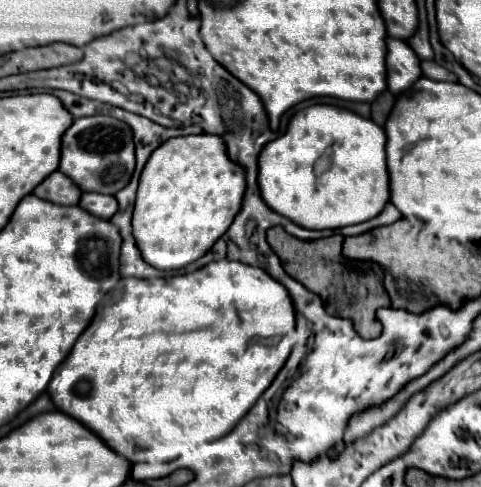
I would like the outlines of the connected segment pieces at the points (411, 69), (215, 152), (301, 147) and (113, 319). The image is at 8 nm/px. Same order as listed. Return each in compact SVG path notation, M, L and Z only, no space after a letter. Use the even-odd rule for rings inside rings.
M388 38L388 56L386 56L386 68L388 68L388 90L394 96L400 96L400 92L410 90L410 86L422 76L420 58L416 52L402 40Z
M200 134L200 136L182 136L178 140L163 142L152 152L148 162L146 162L146 168L142 170L140 186L138 186L138 196L136 196L136 210L134 210L134 218L132 218L136 246L140 248L144 260L148 264L152 264L154 268L160 268L160 270L178 270L178 268L184 268L190 262L196 262L198 258L202 258L216 244L216 240L220 236L224 236L222 232L218 232L218 228L226 228L226 226L222 226L222 222L228 220L228 226L230 226L234 222L234 216L238 216L238 208L242 208L242 196L244 196L244 192L246 192L246 172L244 172L244 168L240 164L234 164L230 160L230 156L226 156L226 144L222 144L222 136Z
M310 106L298 112L284 136L276 138L274 142L266 144L258 158L260 174L258 184L264 202L278 214L290 218L302 228L308 230L326 230L326 228L344 228L352 224L360 224L366 220L376 218L384 206L390 202L390 176L386 166L386 132L382 126L374 124L372 120L364 120L362 116L342 110L336 106ZM332 148L332 164L322 174L314 174L316 160Z
M220 260L210 262L208 266L196 270L194 274L182 274L182 276L170 276L170 278L122 278L116 284L114 292L108 292L100 304L98 310L90 322L90 326L82 332L82 336L76 340L72 352L64 360L64 364L58 366L58 372L54 372L54 380L48 386L48 392L52 394L52 400L58 410L70 414L72 418L80 420L94 432L98 432L118 454L126 456L132 462L170 462L178 458L184 450L212 442L216 438L226 436L236 422L246 416L246 412L256 404L256 400L270 388L274 376L282 370L286 358L290 356L292 344L288 344L286 336L294 336L296 318L294 318L294 304L290 300L290 294L278 280L274 280L270 274L262 272L262 268L252 268L246 264ZM278 338L276 344L262 344L262 340Z

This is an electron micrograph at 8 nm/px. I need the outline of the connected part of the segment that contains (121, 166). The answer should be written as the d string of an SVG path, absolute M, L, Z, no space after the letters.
M86 116L74 120L62 136L62 160L58 170L70 176L84 192L116 194L134 174L134 140L130 126L112 116Z

